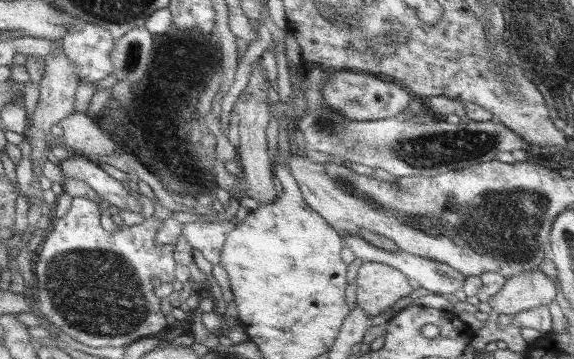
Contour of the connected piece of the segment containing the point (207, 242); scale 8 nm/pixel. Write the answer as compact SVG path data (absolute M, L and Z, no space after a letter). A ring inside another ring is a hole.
M234 219L218 223L207 223L206 221L198 220L193 223L182 224L180 235L188 242L192 251L198 249L206 261L216 265L220 261L221 247L225 236L235 226Z

